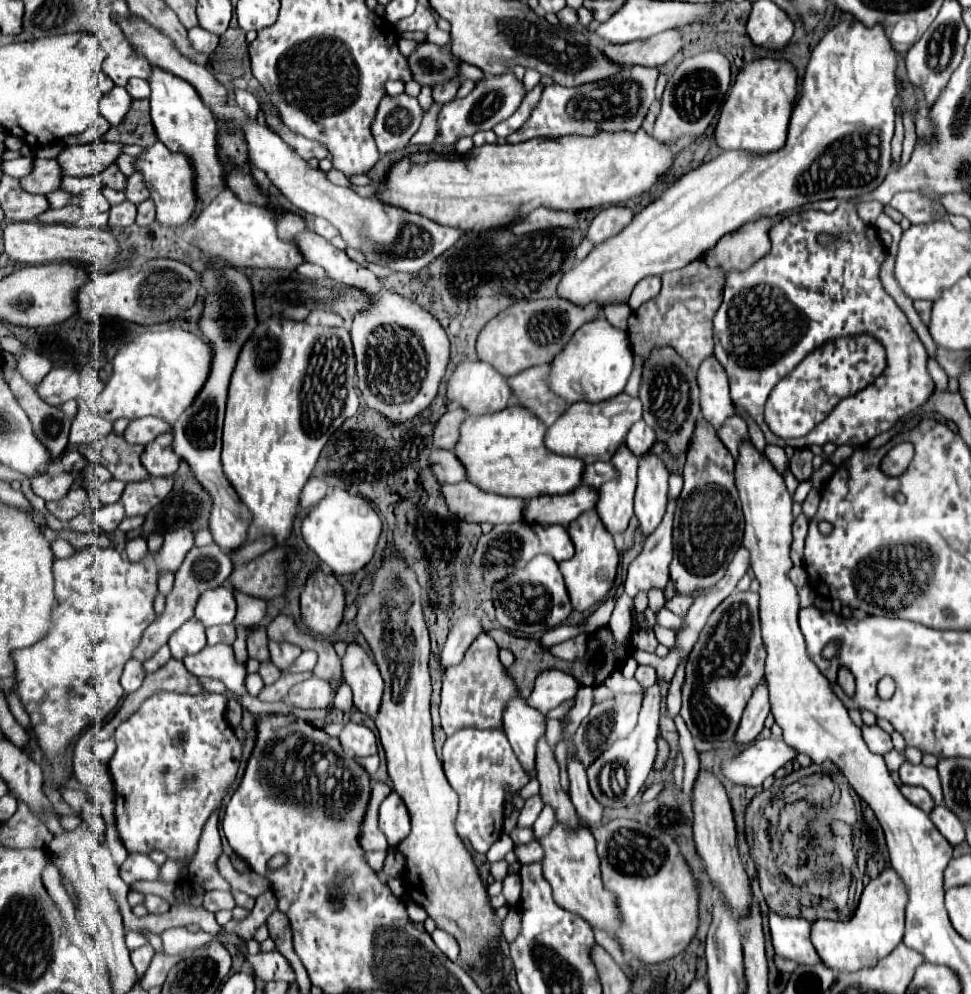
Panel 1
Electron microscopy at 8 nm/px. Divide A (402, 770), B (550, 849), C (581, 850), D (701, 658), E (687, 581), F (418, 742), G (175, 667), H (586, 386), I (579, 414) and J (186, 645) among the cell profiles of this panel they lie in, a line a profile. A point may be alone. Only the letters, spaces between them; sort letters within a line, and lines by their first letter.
A F
B C
D
E
G
H
I
J

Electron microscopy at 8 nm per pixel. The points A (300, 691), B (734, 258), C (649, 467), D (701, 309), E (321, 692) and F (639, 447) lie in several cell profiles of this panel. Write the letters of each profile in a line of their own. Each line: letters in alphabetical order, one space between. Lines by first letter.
A E
B
C
D
F

